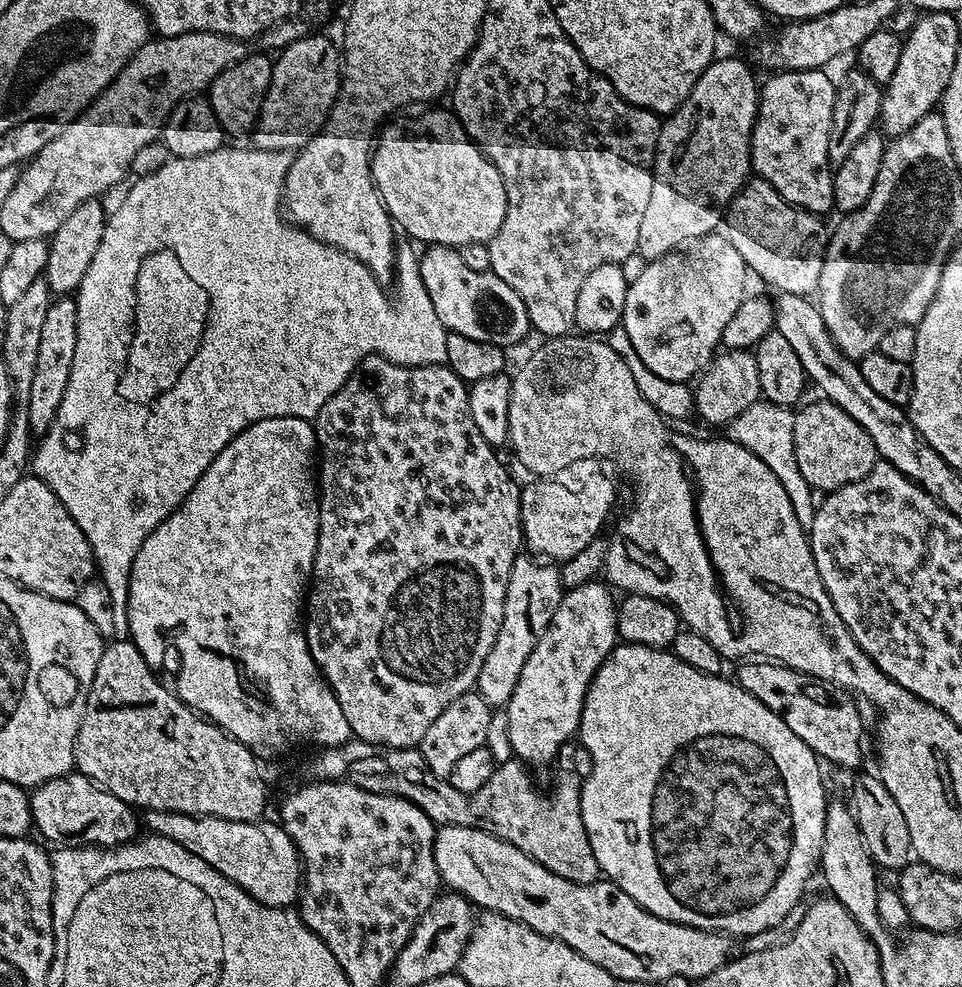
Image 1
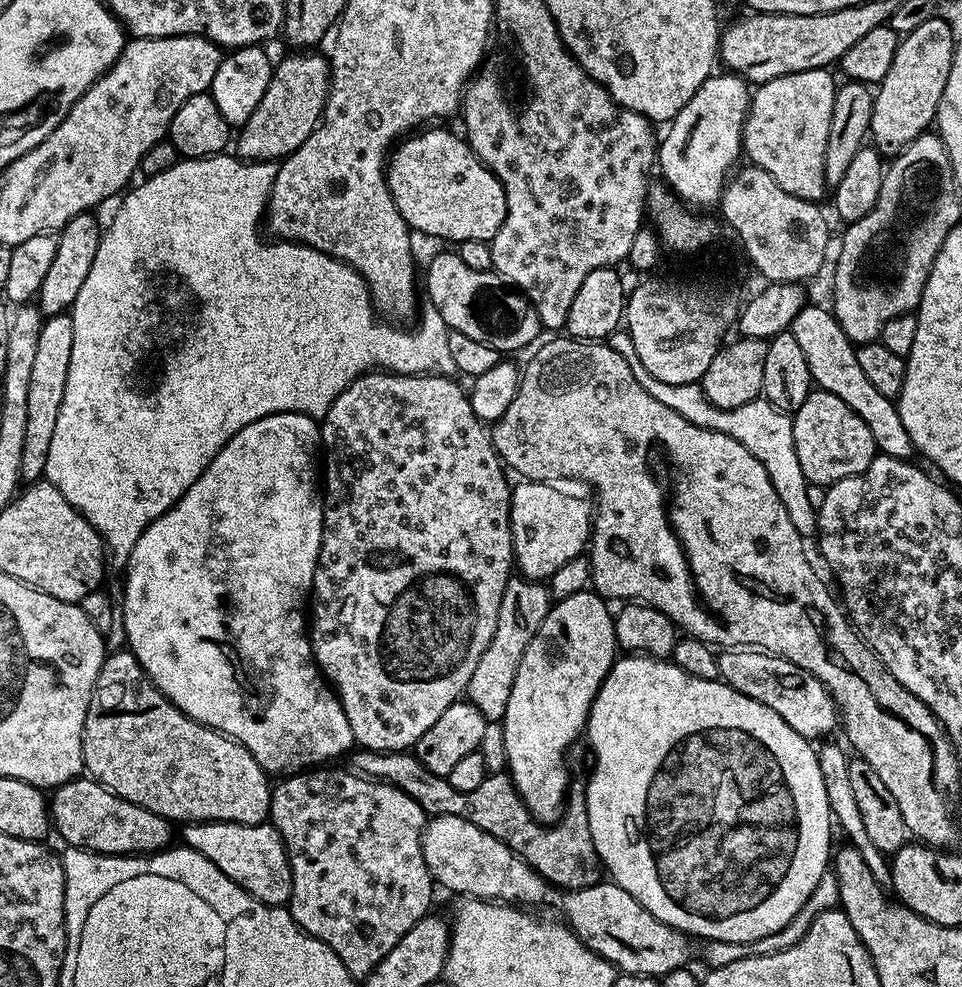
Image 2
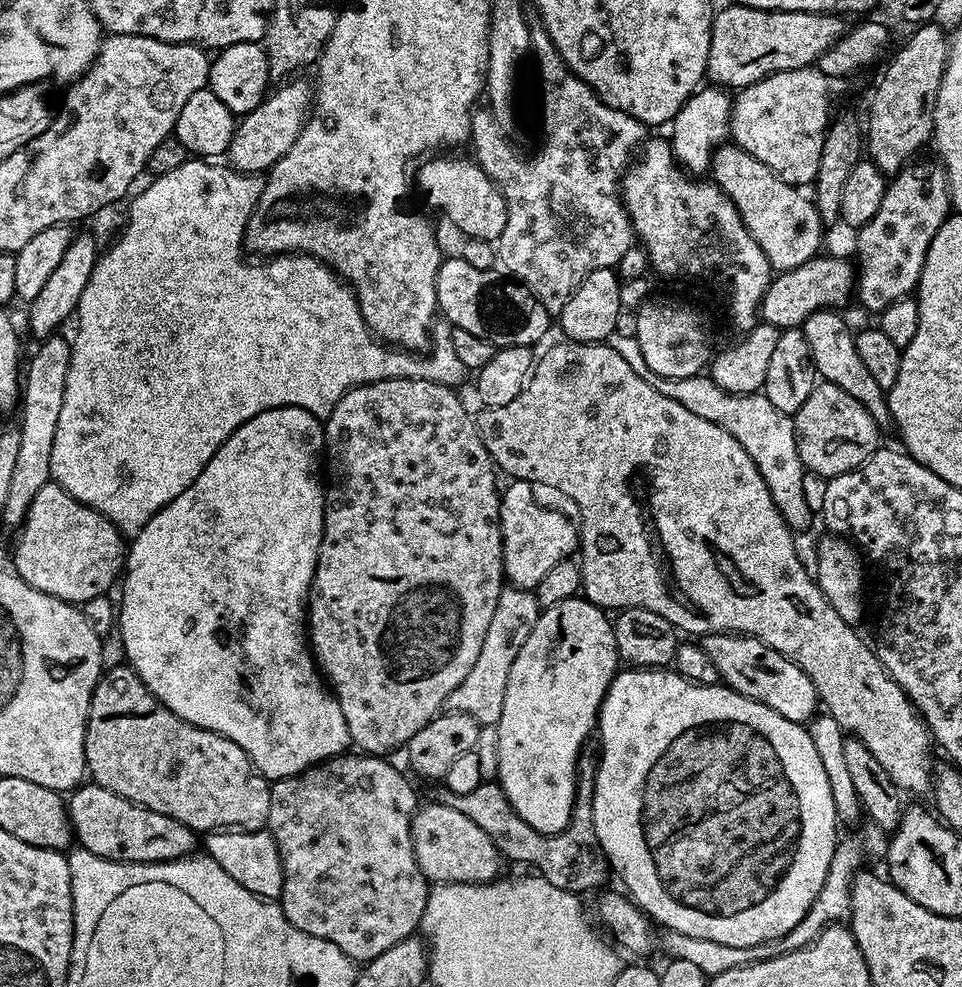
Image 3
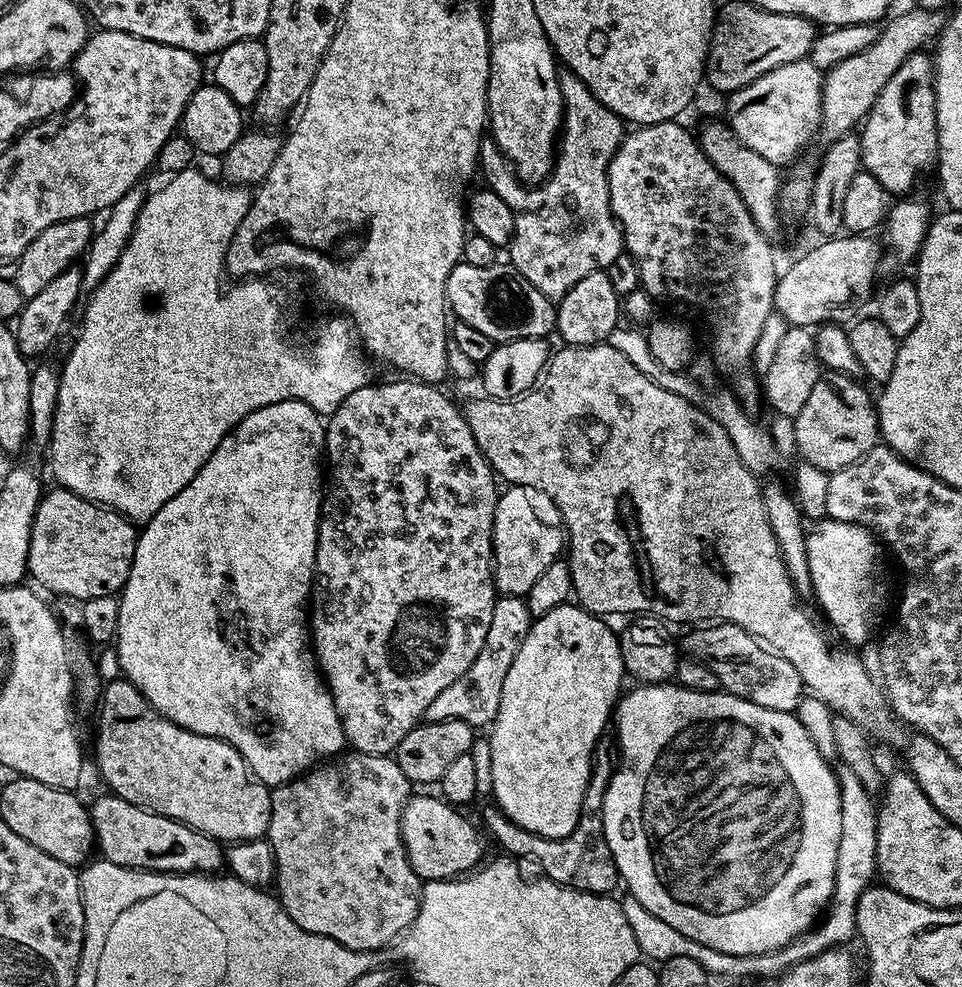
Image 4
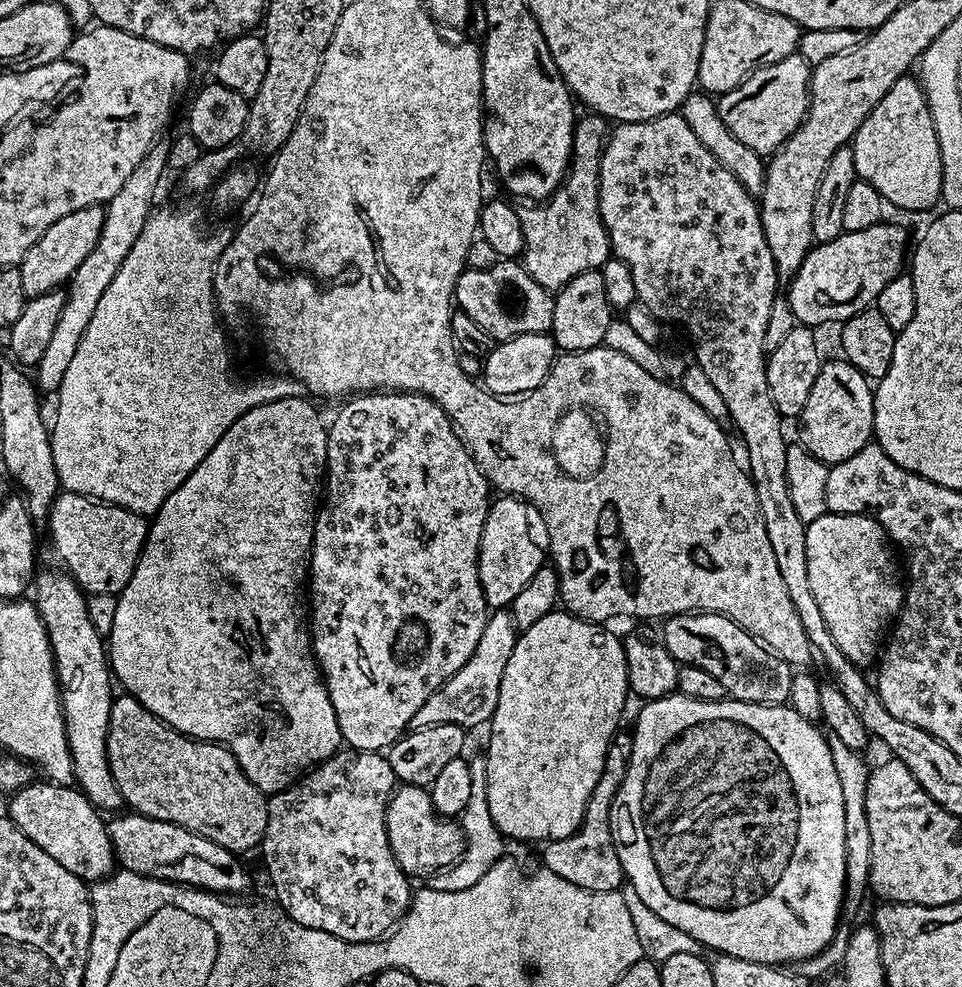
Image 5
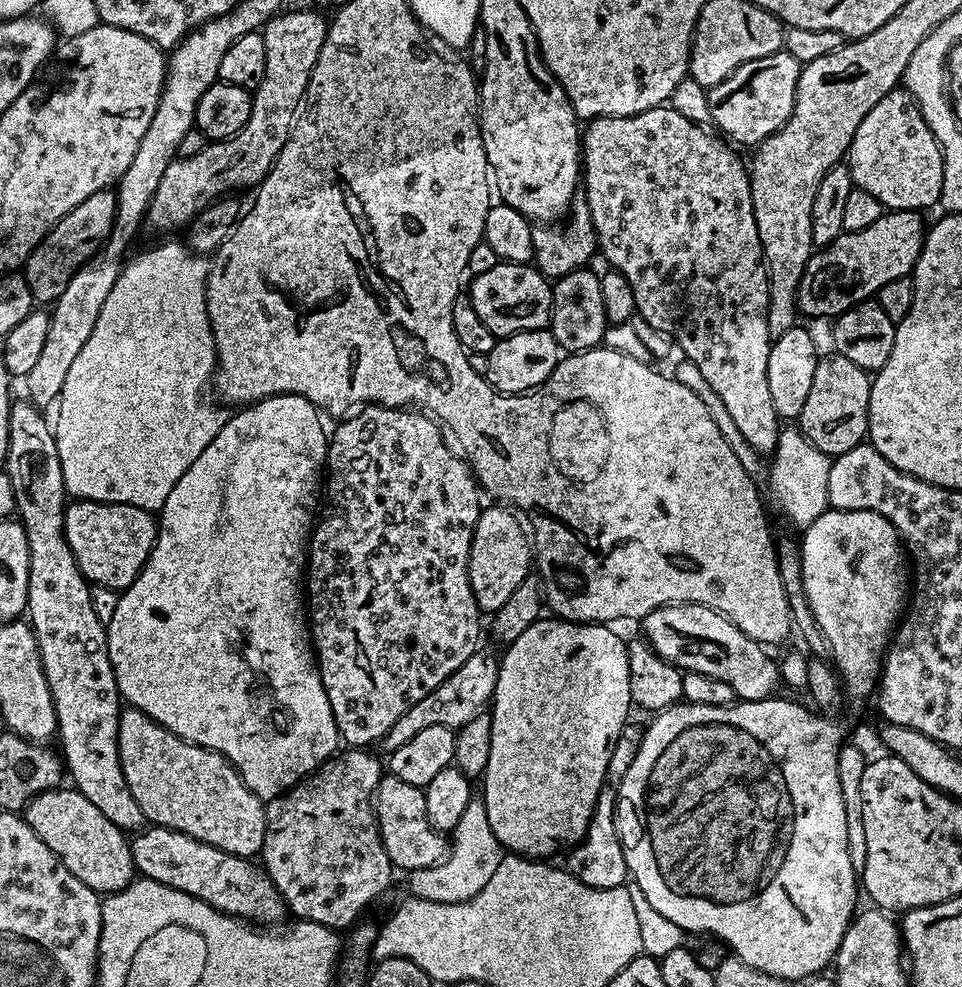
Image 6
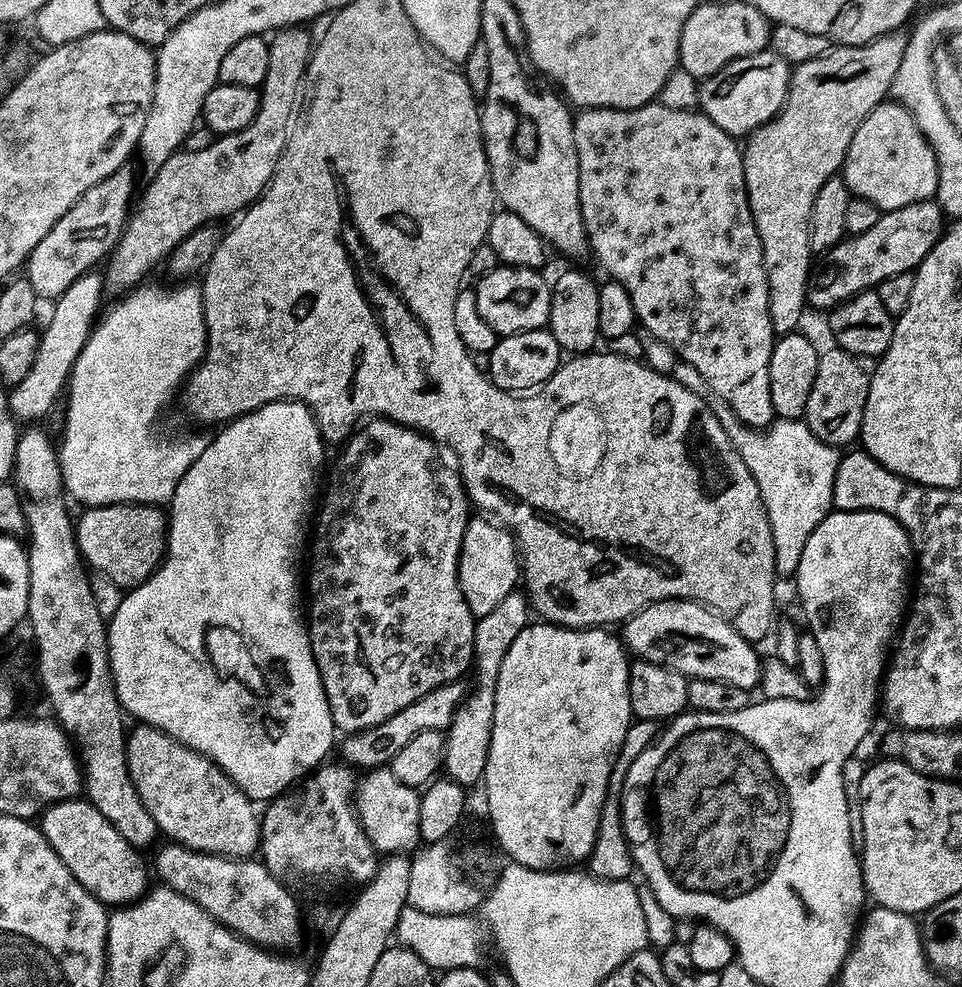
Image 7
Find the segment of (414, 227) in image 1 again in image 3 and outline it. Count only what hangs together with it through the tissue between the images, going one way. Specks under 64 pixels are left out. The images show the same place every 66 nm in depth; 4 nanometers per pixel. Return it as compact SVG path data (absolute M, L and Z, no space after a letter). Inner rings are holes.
M436 154L428 160L420 169L414 172L414 188L420 191L424 204L428 208L437 208L454 227L460 232L465 232L465 237L473 240L495 241L506 227L506 202L502 194L494 186L494 182L471 159L459 160L456 154Z

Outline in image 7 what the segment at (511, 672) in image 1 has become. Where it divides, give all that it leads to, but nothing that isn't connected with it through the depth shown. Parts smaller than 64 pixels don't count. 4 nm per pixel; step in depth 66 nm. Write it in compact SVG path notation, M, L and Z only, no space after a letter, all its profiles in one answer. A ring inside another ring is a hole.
M453 682L438 686L434 690L430 690L430 694L422 694L422 698L418 698L418 702L410 702L410 706L398 710L398 714L390 714L390 718L386 718L386 722L378 722L378 726L370 726L361 732L347 733L343 737L344 741L341 739L338 744L338 752L340 748L341 754L344 755L341 756L343 763L355 766L360 770L383 768L391 765L394 754L398 754L398 750L406 747L415 736L422 734L422 730L444 732L454 718L458 706L464 701L466 688L465 685L464 688L462 685L463 683Z

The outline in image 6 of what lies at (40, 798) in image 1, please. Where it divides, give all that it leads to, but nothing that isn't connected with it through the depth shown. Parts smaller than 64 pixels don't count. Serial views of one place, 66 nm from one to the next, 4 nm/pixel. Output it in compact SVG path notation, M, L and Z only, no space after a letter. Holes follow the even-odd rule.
M148 826L137 831L131 837L130 845L136 871L145 880L165 884L214 906L228 916L255 922L260 926L279 925L283 921L280 919L286 916L284 899L272 885L272 879L263 867L256 865L255 868L251 859L226 854L186 834L159 826Z

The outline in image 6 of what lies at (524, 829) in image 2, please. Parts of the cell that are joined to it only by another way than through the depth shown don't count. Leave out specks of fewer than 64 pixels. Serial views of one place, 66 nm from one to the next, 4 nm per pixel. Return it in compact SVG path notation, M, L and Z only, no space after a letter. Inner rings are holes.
M626 726L614 746L614 754L610 754L610 766L606 770L606 778L602 790L598 794L596 803L597 812L592 815L590 826L586 834L567 853L568 864L566 870L578 882L582 882L591 888L610 890L619 888L629 879L628 867L626 866L626 854L622 850L622 842L618 838L618 826L616 825L616 795L622 786L622 778L626 778L626 770L634 758L636 748L640 744L641 733L635 732L632 726Z

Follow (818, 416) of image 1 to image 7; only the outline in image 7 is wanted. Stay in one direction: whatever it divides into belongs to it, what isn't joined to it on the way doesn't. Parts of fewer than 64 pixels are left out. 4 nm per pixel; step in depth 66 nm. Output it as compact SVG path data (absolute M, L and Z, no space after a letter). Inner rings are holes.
M829 346L820 352L818 374L814 374L814 386L810 386L810 398L806 398L803 421L822 442L833 446L848 446L860 434L866 398L868 397L869 373L857 357L841 348Z

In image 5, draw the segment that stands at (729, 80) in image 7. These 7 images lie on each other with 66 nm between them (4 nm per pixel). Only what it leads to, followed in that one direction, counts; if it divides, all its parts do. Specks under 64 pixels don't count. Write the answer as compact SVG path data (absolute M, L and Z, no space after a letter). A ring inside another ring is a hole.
M799 54L782 58L782 62L761 64L734 90L719 97L722 122L730 126L730 134L750 150L771 154L798 130L808 115L808 86L812 82L812 68Z

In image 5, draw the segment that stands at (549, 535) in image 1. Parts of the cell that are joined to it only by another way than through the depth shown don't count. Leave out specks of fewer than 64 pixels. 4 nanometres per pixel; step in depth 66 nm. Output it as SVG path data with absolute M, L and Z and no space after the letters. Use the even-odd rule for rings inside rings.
M511 494L497 495L488 505L486 526L482 526L482 542L478 550L478 578L489 609L507 609L526 587L526 582L530 582L530 578L545 567L546 552L541 541L539 544L532 537L528 512L529 505Z

